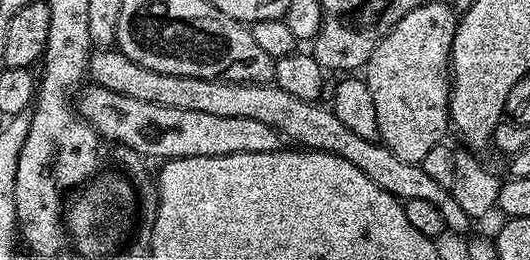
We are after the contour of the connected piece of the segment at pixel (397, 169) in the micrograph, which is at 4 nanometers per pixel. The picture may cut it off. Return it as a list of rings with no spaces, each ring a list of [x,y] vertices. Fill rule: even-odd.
[[[98,48],[91,53],[88,67],[88,78],[93,85],[103,86],[120,96],[132,96],[132,100],[144,100],[148,104],[165,104],[168,108],[189,108],[191,112],[209,112],[211,116],[244,116],[244,120],[260,120],[260,124],[268,124],[287,143],[307,150],[324,150],[328,154],[338,154],[348,164],[356,164],[372,184],[380,184],[384,192],[394,198],[405,200],[419,198],[428,200],[428,204],[436,204],[440,208],[440,216],[444,216],[447,231],[462,234],[472,220],[460,204],[456,204],[449,189],[436,180],[430,179],[421,164],[400,160],[396,152],[383,146],[381,141],[356,136],[352,128],[346,127],[341,120],[336,120],[333,109],[329,105],[309,102],[284,92],[277,84],[265,82],[222,82],[219,78],[201,78],[200,76],[172,76],[164,72],[156,72],[152,68],[144,68],[136,64],[117,48]]]

